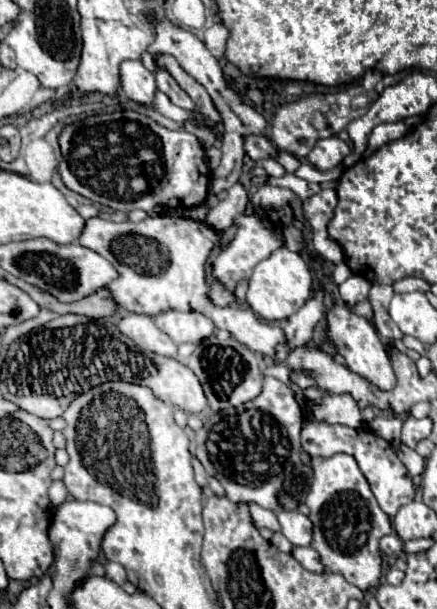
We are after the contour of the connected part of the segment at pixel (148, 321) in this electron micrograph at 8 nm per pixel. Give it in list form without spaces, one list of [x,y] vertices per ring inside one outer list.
[[[127,313],[119,325],[123,335],[127,335],[131,341],[135,341],[135,345],[141,351],[151,351],[157,355],[167,355],[167,357],[177,357],[177,345],[171,341],[169,335],[163,335],[163,331],[159,331],[153,323],[151,317],[147,315],[135,315],[135,313]]]

